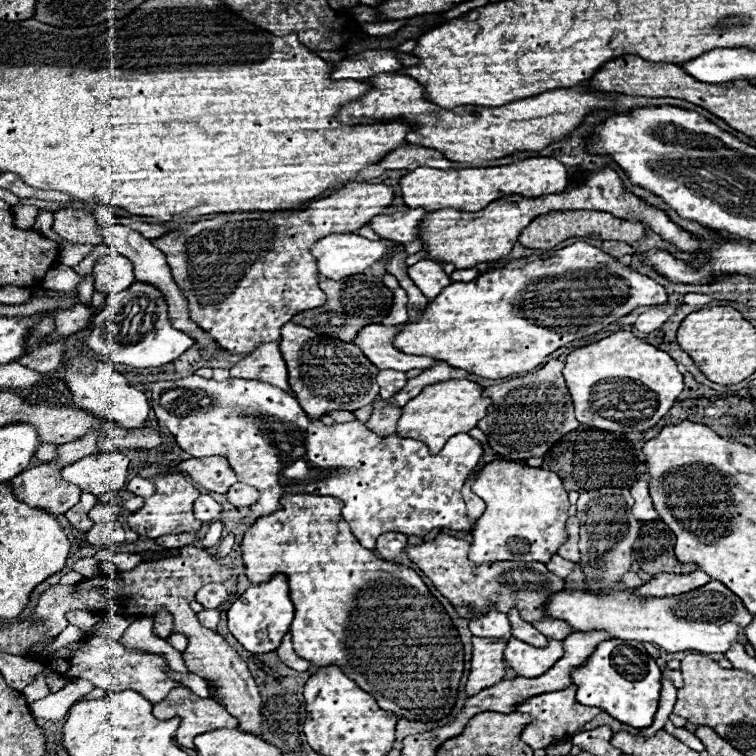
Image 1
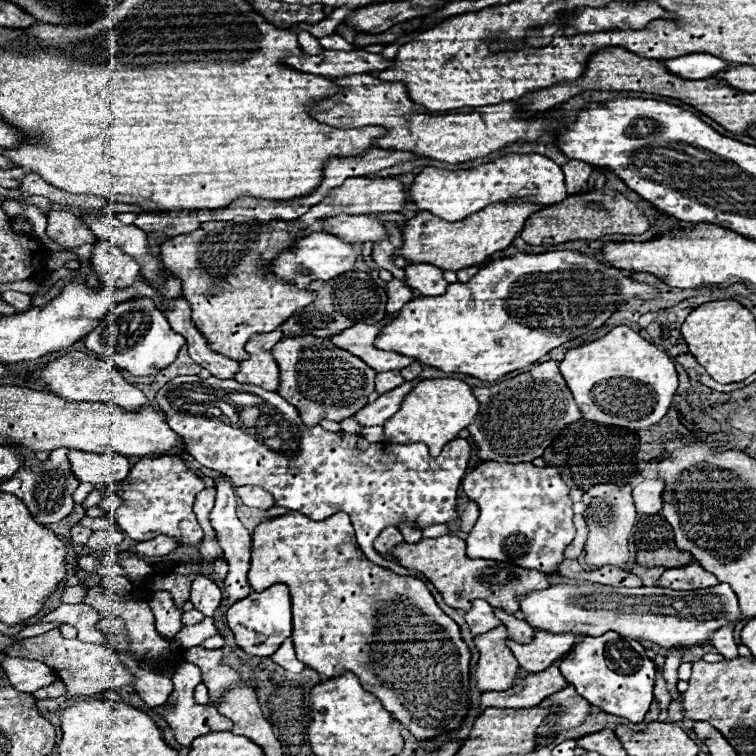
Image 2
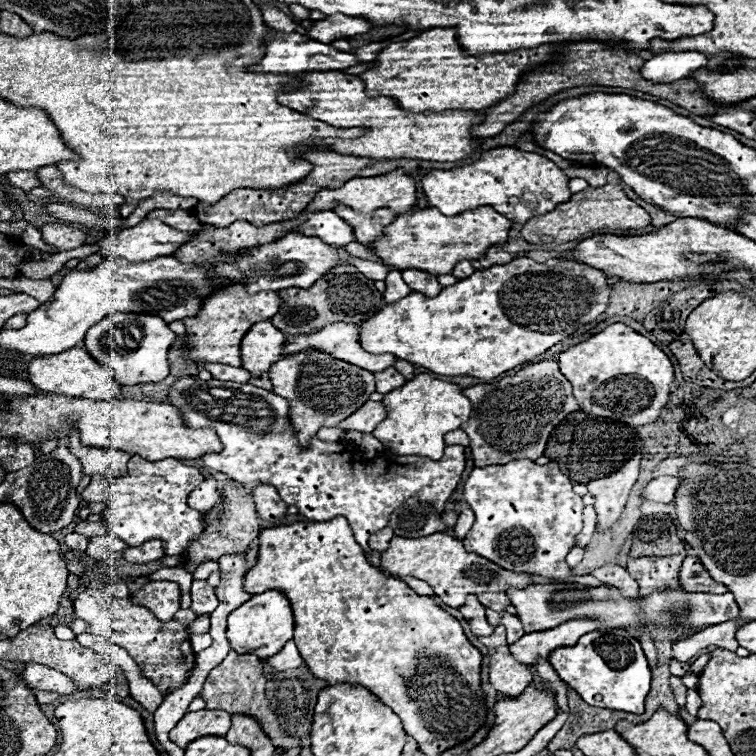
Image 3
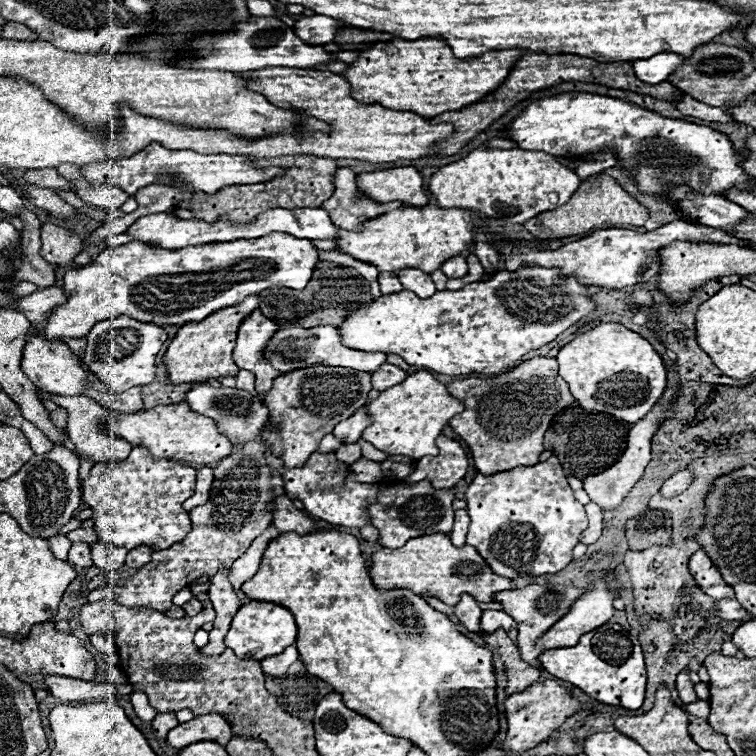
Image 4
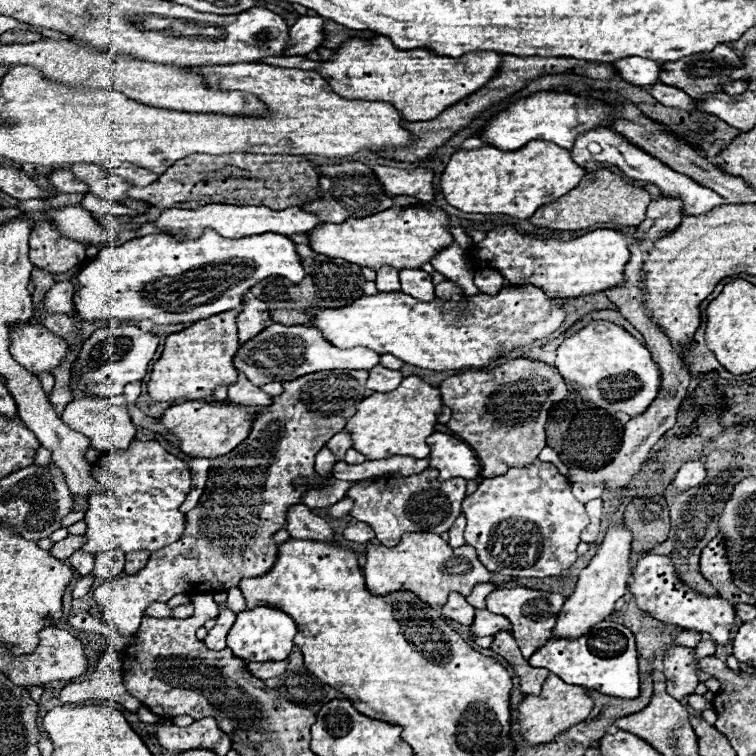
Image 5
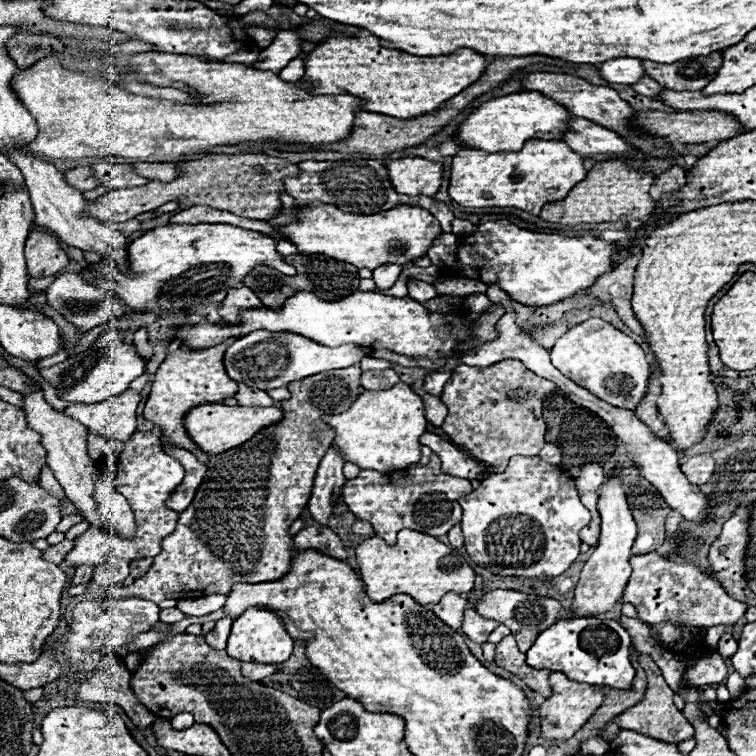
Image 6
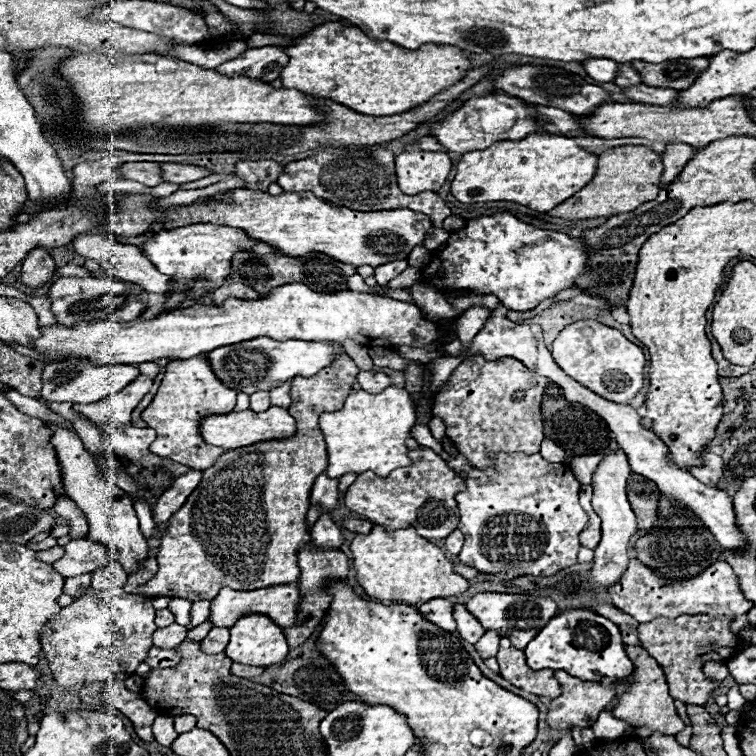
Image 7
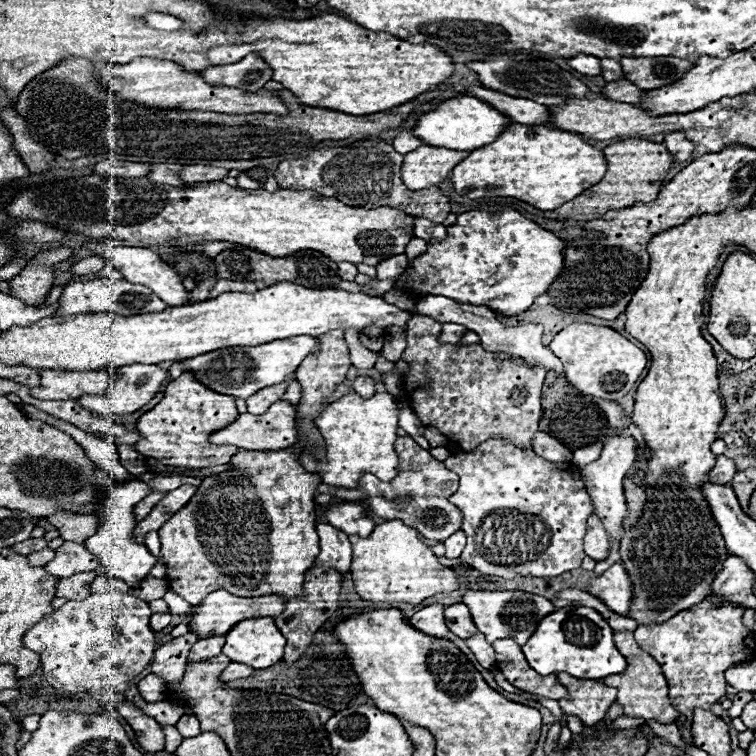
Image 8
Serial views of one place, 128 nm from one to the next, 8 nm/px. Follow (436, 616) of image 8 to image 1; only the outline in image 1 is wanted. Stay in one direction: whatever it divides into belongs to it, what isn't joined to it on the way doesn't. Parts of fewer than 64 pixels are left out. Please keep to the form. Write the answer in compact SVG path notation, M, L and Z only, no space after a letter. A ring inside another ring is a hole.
M488 612L486 616L472 620L470 632L480 638L498 638L498 640L512 638L512 626L508 622L508 616L502 612Z

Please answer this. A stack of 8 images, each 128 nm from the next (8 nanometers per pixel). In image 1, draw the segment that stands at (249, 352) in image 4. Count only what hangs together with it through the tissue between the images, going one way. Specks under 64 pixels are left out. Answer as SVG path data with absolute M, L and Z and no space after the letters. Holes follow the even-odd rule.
M276 342L258 346L250 356L242 358L238 364L234 364L230 368L230 376L232 378L260 380L260 382L276 386L284 392L292 392L290 384L288 384L286 362L284 362Z

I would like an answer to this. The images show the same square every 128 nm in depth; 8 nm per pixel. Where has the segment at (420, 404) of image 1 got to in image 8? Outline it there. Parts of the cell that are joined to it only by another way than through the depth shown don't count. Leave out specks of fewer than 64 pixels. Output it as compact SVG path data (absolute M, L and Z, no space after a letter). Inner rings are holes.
M390 392L374 394L372 398L362 398L358 394L346 394L340 400L332 402L318 418L316 426L320 428L326 442L326 462L306 460L306 454L300 458L306 470L322 474L324 484L356 488L362 474L372 472L380 480L388 482L398 474L398 454L394 452L394 442L398 438L398 408Z

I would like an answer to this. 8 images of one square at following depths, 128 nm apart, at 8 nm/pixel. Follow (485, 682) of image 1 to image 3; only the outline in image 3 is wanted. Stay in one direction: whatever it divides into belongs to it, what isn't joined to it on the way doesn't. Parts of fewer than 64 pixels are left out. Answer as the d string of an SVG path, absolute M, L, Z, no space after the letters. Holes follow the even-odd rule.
M496 626L490 636L482 636L480 642L488 648L488 682L494 690L508 696L518 696L532 682L532 672L528 666L514 660L508 650L504 626Z

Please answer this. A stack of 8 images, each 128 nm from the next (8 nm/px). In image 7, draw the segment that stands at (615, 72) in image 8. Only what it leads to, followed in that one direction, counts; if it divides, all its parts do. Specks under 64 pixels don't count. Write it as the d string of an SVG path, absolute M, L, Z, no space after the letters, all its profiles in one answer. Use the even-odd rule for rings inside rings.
M622 66L620 68L620 74L616 76L614 84L618 84L620 88L626 88L626 86L640 86L640 74L636 74L634 68L628 68L628 66Z

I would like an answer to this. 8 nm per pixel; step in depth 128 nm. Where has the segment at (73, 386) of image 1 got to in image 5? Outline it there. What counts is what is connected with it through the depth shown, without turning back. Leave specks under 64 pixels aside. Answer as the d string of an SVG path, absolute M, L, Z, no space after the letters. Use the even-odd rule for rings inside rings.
M14 326L12 330L12 356L30 374L50 372L60 366L68 352L68 344L54 336L44 326Z

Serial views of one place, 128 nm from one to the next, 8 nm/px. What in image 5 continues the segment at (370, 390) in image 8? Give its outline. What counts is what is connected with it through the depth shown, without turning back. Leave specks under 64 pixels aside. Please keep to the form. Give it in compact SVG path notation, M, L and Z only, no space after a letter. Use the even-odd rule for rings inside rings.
M374 366L370 370L366 388L374 390L374 392L388 392L388 390L396 390L396 386L402 382L402 372L400 370L388 370L384 366Z

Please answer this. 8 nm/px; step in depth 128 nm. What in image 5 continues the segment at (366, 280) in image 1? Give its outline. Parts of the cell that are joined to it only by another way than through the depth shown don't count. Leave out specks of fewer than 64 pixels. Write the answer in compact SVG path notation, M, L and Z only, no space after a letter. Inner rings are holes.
M316 254L316 258L302 258L302 266L306 270L306 276L300 284L292 284L286 278L272 276L272 278L264 278L264 282L258 282L250 292L256 298L264 300L270 310L296 310L296 308L308 308L308 306L344 308L364 294L362 290L366 280L360 272L360 266L356 264L350 264L340 258Z

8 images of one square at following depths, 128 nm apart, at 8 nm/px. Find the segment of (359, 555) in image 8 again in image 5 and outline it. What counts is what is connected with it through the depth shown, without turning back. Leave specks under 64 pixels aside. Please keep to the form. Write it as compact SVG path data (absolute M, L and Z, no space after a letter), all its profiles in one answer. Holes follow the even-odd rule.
M410 532L404 534L400 544L394 548L386 548L382 544L372 544L366 550L366 566L364 566L366 586L372 594L390 594L398 590L410 590L420 600L428 602L432 608L444 606L450 592L458 592L468 596L476 584L492 584L490 572L476 558L476 550L472 546L452 548L446 540L432 532Z

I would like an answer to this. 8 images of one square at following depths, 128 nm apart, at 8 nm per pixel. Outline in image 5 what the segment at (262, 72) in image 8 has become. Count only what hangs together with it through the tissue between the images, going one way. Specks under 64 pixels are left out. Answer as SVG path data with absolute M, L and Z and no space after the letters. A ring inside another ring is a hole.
M300 16L294 26L290 26L290 42L286 56L306 56L316 50L324 40L324 18L320 16Z

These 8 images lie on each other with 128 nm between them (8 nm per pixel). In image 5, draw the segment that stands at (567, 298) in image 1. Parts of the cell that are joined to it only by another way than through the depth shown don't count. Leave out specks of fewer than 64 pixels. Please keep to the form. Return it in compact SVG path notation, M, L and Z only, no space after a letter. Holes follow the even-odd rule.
M506 284L494 296L480 292L460 300L434 298L420 302L404 292L378 292L344 308L308 306L308 312L312 314L310 326L320 328L336 348L364 346L378 354L394 354L418 368L448 372L490 368L510 352L548 338L566 320L562 304L532 284Z

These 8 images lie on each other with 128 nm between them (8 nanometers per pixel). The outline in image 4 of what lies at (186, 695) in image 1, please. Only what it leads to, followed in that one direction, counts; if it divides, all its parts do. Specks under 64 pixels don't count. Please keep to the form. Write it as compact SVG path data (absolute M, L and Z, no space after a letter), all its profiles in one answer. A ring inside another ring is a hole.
M210 713L192 718L190 722L178 724L172 728L166 736L168 746L174 746L178 750L186 748L188 744L200 742L200 740L212 740L218 744L226 744L232 738L232 730L222 714Z

